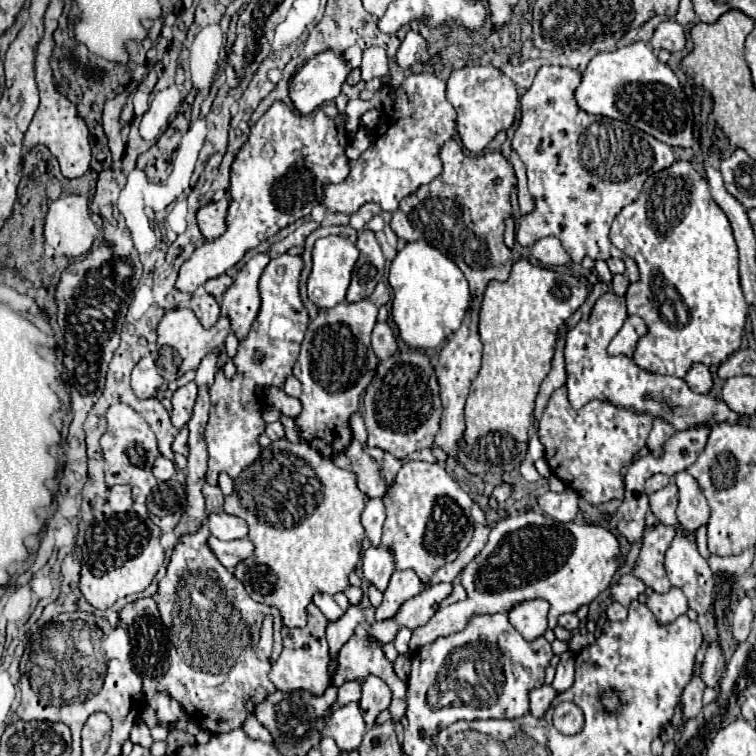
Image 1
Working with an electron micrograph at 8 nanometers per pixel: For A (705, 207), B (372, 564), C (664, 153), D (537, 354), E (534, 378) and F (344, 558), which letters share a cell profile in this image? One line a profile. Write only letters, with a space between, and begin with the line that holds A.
A
B
C
D E
F

